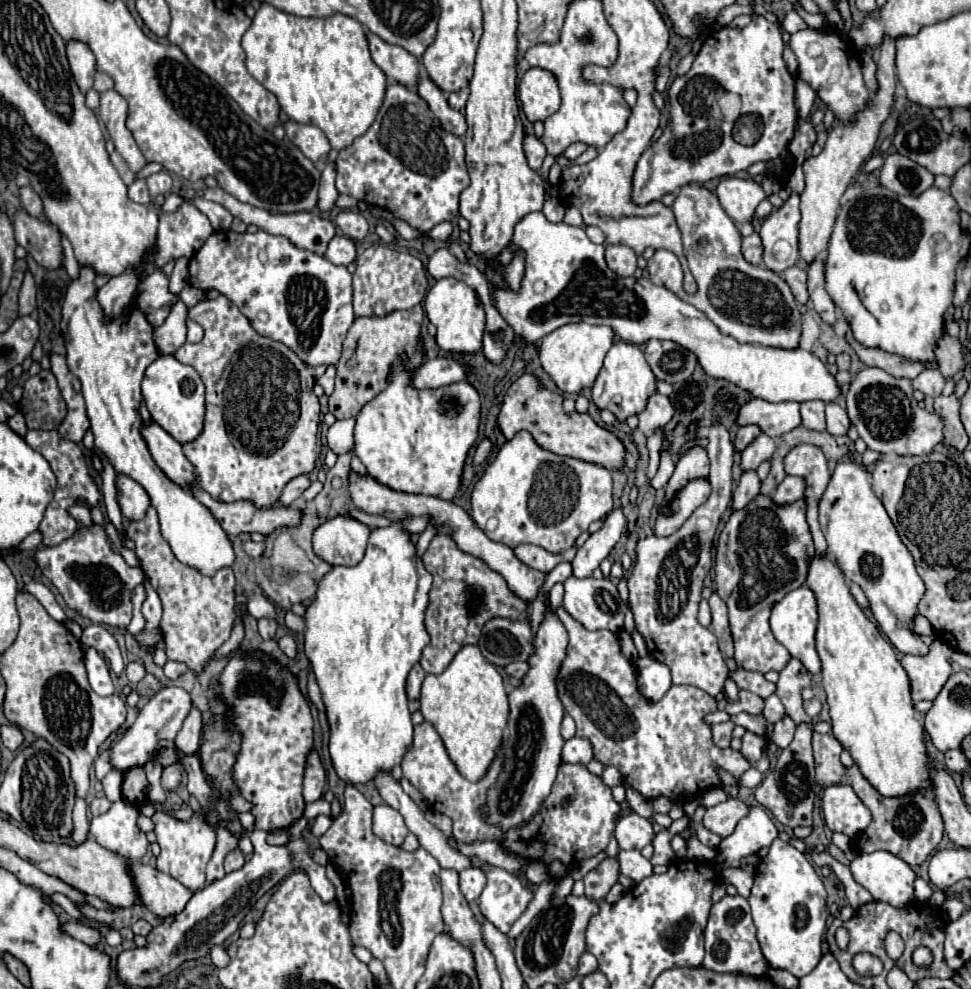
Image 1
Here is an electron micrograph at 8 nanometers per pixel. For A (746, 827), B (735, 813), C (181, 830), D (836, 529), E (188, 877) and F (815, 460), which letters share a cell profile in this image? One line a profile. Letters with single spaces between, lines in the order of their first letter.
A
B
C E
D
F

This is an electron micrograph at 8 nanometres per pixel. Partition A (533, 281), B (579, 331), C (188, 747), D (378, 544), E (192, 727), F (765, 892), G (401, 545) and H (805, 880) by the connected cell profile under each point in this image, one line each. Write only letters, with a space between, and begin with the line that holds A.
A
B
C E
D G
F H

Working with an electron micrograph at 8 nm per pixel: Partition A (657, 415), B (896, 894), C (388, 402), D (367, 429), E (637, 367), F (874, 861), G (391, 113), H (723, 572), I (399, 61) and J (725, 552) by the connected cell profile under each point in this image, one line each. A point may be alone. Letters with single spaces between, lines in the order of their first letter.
A
B F
C D
E
G
H J
I

